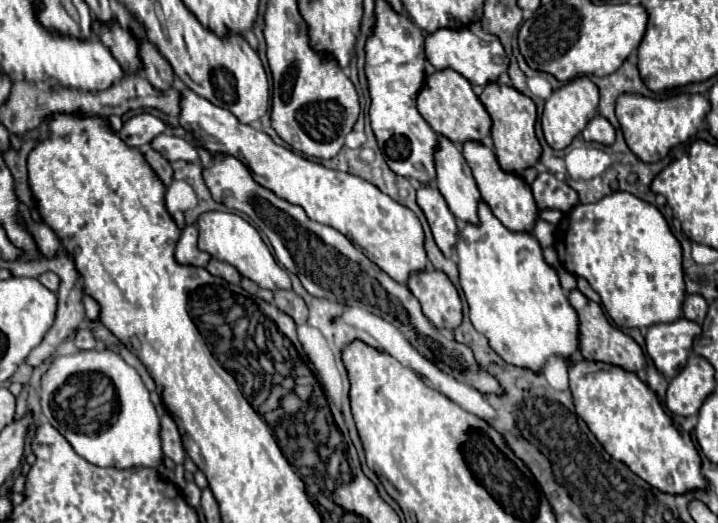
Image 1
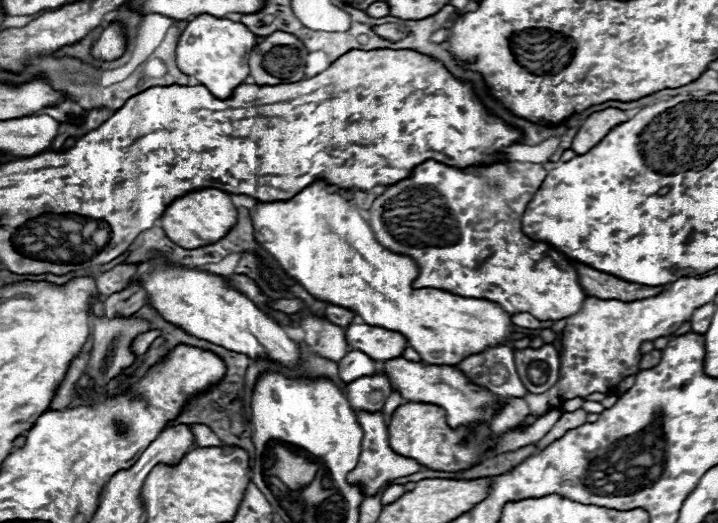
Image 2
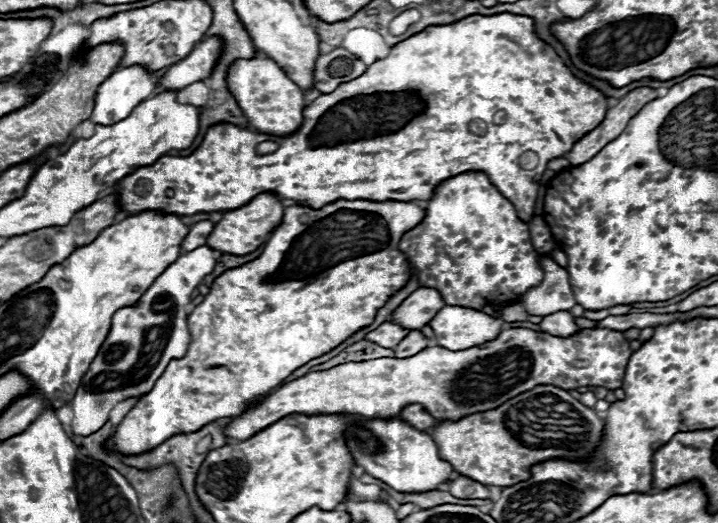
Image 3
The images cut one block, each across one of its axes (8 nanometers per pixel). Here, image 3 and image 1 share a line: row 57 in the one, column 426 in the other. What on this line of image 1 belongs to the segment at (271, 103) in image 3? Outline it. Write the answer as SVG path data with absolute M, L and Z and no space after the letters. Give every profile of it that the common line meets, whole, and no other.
M180 88L178 126L192 134L202 148L208 148L208 152L228 152L228 156L244 160L254 174L252 178L260 186L272 190L290 204L302 206L310 220L342 232L392 280L406 284L410 272L424 270L430 264L424 250L424 232L414 212L380 192L368 180L348 172L330 170L284 146L278 146L266 132L240 124L232 112L200 98L190 88Z

